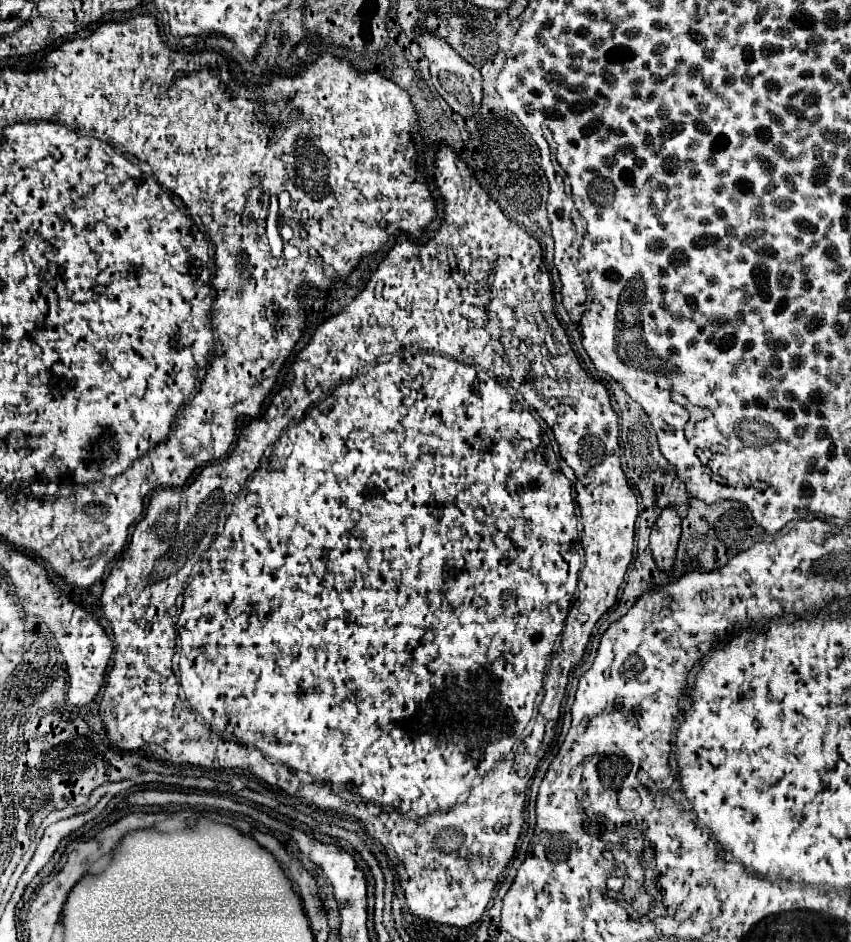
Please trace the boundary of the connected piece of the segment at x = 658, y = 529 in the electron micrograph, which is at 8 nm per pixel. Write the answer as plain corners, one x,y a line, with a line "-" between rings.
666,508
652,526
650,534
650,550
660,572
672,572
678,538
680,538
680,518
676,510

